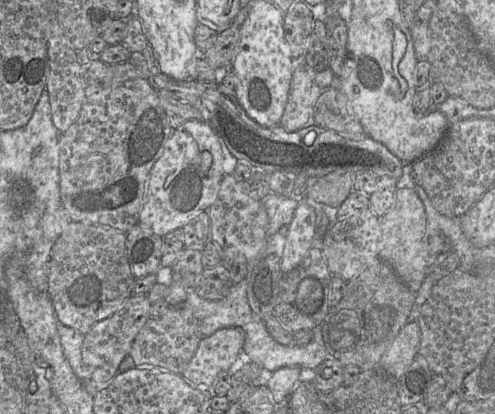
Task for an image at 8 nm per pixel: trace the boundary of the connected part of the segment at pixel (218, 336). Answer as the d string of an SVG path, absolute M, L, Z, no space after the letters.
M240 327L222 328L203 337L181 375L195 386L211 389L222 372L231 372L241 362L244 342Z

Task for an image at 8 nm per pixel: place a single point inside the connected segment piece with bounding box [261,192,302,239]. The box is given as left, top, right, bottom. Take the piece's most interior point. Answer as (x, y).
(280, 210)

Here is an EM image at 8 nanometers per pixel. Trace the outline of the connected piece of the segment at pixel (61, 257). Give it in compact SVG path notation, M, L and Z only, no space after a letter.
M71 221L54 244L48 294L57 320L82 334L117 312L132 296L135 276L127 257L126 233L108 226Z

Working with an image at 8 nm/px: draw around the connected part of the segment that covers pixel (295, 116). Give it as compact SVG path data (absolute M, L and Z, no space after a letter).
M297 61L293 67L287 104L279 125L288 132L314 124L314 105L321 90L312 82L305 63Z

